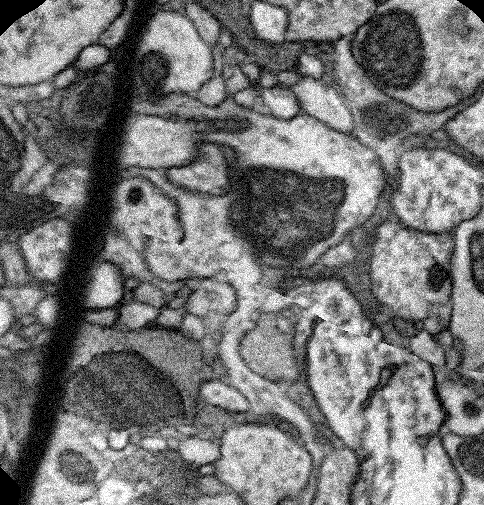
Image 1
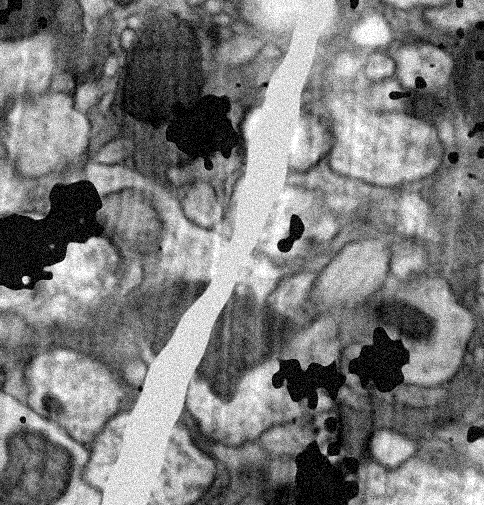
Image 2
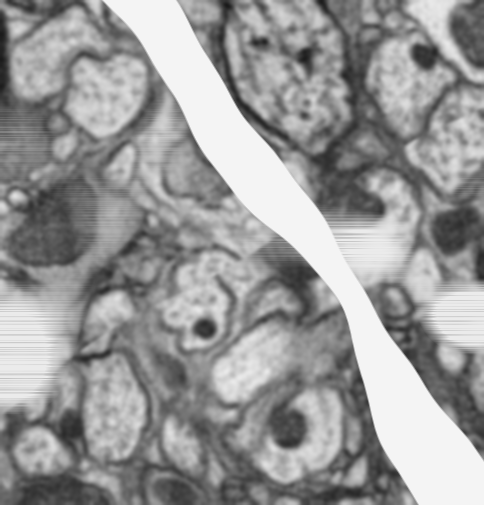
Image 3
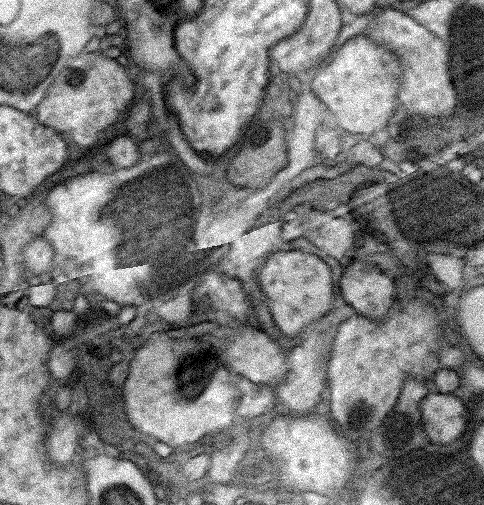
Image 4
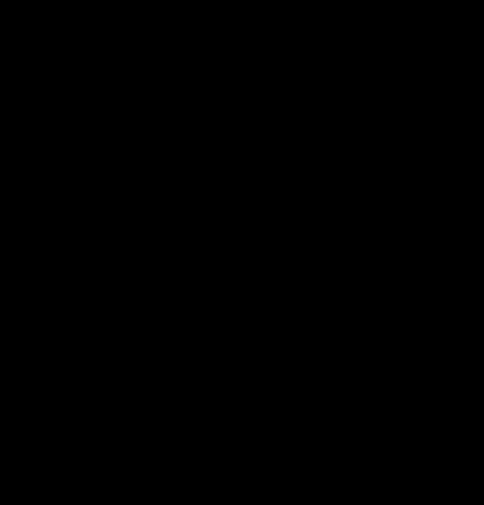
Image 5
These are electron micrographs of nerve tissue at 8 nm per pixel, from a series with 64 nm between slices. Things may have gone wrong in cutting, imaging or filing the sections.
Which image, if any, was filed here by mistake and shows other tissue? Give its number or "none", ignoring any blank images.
none

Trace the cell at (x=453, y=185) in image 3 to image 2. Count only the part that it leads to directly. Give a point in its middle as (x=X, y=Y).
(x=168, y=473)

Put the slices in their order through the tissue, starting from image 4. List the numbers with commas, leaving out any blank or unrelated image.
4, 2, 1, 3

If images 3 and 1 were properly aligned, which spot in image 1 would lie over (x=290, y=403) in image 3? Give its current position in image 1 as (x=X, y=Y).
(x=165, y=85)

